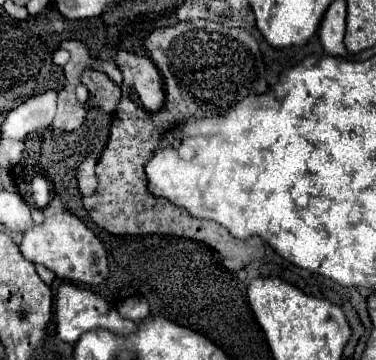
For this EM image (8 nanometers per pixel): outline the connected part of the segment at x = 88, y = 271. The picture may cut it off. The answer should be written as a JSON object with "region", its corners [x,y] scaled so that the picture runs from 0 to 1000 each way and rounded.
{"region":[[[160,589],[117,611],[112,628],[90,628],[59,661],[53,700],[69,722],[90,733],[117,733],[133,744],[160,778],[207,783],[229,794],[261,794],[287,772],[287,728],[282,694],[271,672],[234,639],[202,600],[186,589]]]}

